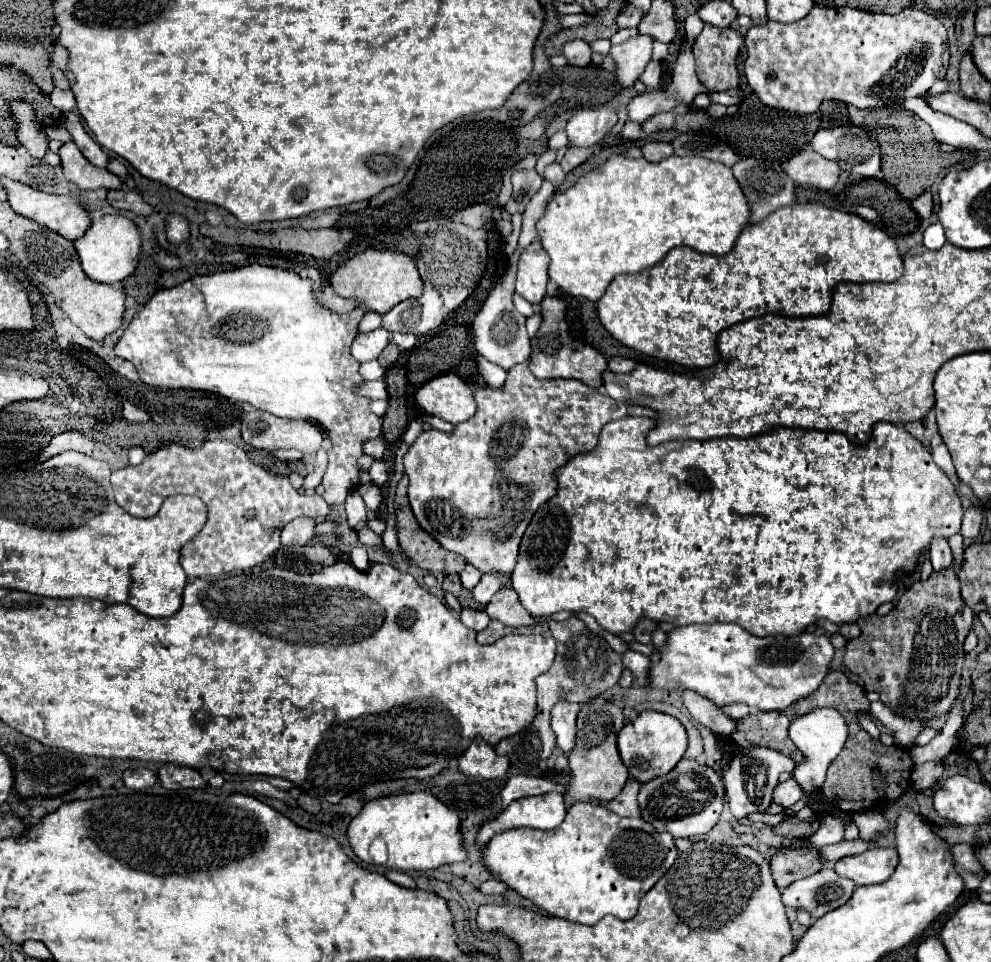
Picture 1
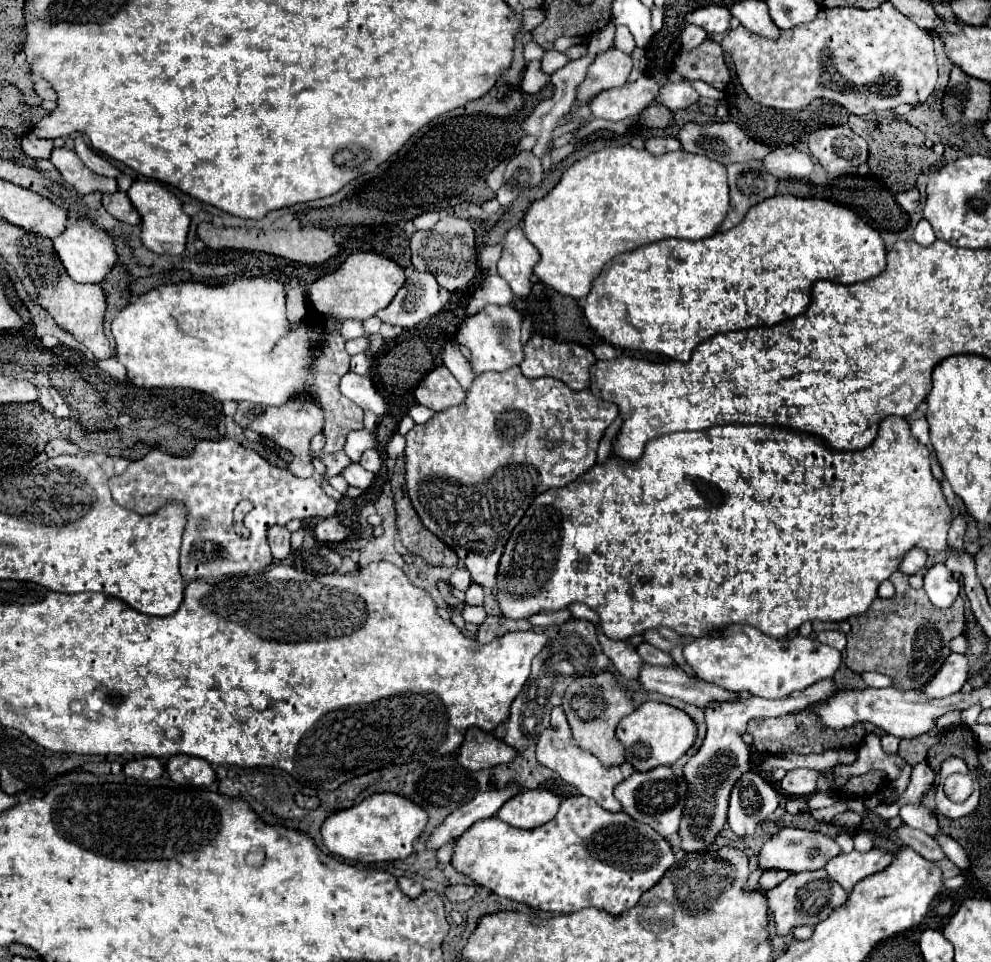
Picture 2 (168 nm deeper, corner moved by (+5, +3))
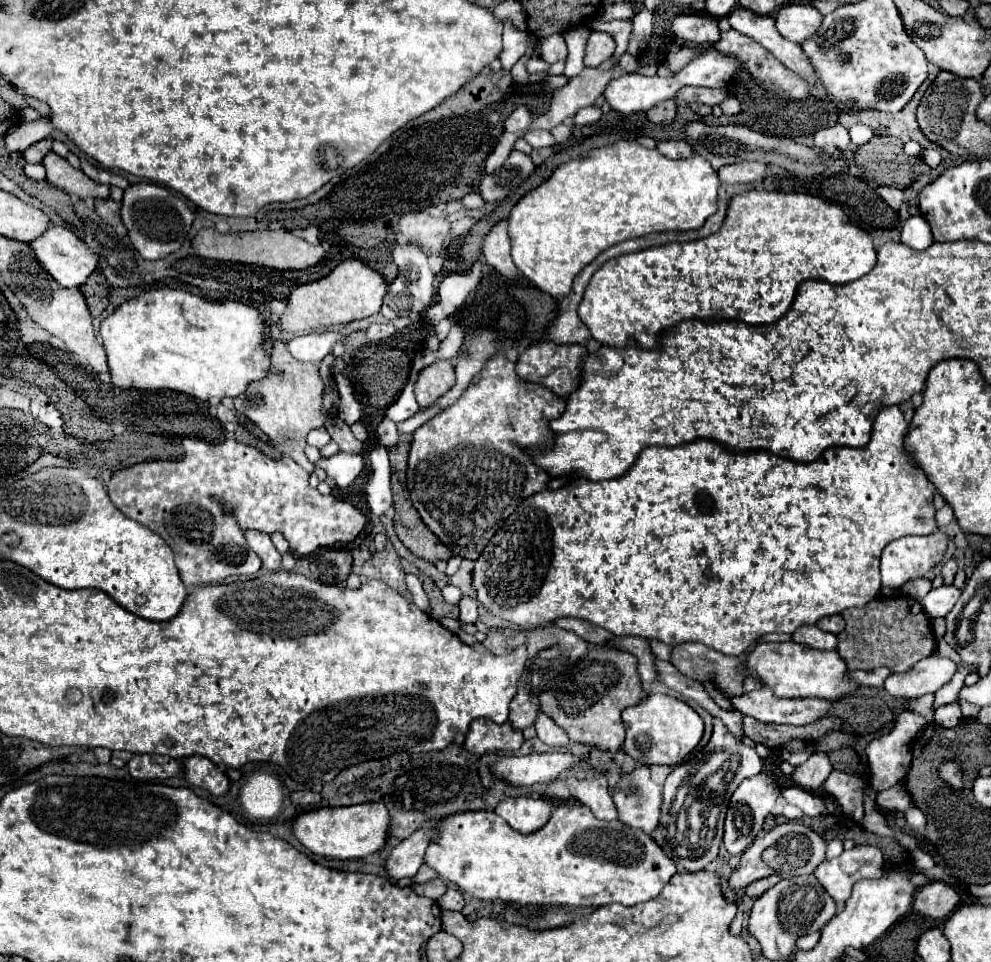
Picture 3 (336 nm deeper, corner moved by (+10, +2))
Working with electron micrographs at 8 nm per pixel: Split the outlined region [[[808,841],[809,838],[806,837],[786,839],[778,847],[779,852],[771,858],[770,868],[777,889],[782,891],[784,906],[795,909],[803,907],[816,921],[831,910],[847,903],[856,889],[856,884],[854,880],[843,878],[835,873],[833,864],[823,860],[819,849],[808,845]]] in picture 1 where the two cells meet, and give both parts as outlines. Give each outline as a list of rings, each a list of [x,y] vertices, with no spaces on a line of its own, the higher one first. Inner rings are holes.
[[[809,838],[786,839],[770,861],[773,881],[780,891],[793,882],[808,878],[828,865],[817,847],[808,845]]]
[[[828,864],[816,874],[787,886],[782,890],[782,899],[786,907],[805,908],[816,921],[847,903],[855,889],[854,880],[839,876],[833,864]]]

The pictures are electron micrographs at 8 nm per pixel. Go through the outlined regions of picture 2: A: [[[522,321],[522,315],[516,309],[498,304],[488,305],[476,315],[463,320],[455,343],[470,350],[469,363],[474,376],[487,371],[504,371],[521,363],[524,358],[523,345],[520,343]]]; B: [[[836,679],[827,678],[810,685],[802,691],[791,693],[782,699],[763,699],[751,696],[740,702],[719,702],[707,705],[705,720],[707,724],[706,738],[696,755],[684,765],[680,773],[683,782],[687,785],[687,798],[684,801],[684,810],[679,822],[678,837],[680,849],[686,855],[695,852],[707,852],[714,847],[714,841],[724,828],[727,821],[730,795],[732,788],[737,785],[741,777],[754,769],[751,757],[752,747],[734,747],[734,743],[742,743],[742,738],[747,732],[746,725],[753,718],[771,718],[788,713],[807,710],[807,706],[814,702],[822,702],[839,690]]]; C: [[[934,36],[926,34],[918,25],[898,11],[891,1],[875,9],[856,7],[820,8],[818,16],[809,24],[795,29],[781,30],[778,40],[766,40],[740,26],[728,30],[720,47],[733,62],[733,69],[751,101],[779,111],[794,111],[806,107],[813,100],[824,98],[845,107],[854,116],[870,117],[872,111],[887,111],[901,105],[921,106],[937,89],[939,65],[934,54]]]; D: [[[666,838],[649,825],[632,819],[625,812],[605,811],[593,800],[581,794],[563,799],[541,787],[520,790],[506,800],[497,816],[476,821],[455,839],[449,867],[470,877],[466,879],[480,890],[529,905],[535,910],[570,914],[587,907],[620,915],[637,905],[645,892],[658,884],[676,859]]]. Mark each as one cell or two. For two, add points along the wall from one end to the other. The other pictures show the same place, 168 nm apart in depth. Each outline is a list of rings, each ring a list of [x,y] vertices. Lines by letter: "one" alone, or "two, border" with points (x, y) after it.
A: one
B: one
C: one
D: two, border (560, 805), (555, 815), (549, 820), (529, 829), (518, 828), (496, 816)

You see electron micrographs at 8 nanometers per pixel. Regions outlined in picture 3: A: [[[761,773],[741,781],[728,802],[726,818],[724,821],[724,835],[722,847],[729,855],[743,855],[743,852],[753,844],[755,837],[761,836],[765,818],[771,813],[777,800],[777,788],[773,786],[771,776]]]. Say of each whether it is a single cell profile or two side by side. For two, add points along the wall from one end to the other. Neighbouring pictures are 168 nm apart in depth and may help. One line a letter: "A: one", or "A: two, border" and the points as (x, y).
A: one

